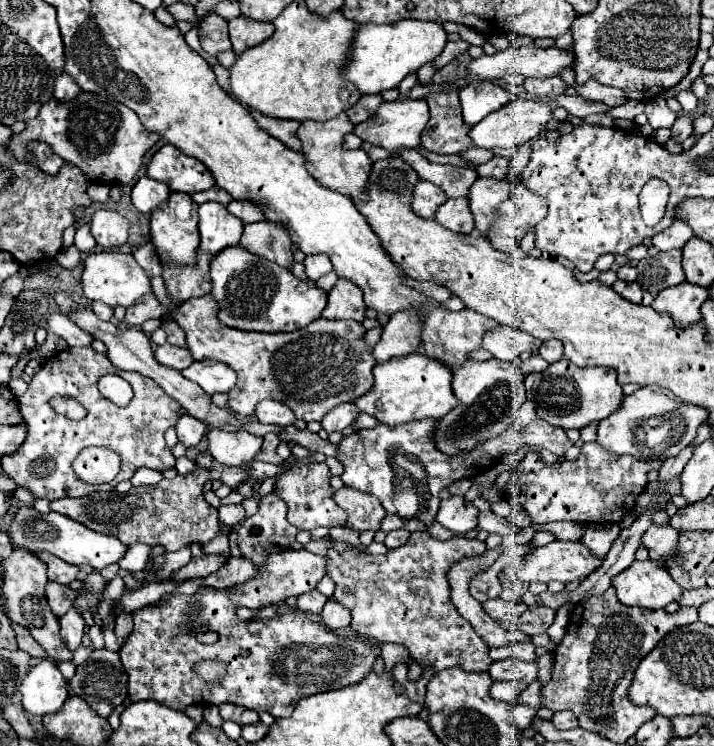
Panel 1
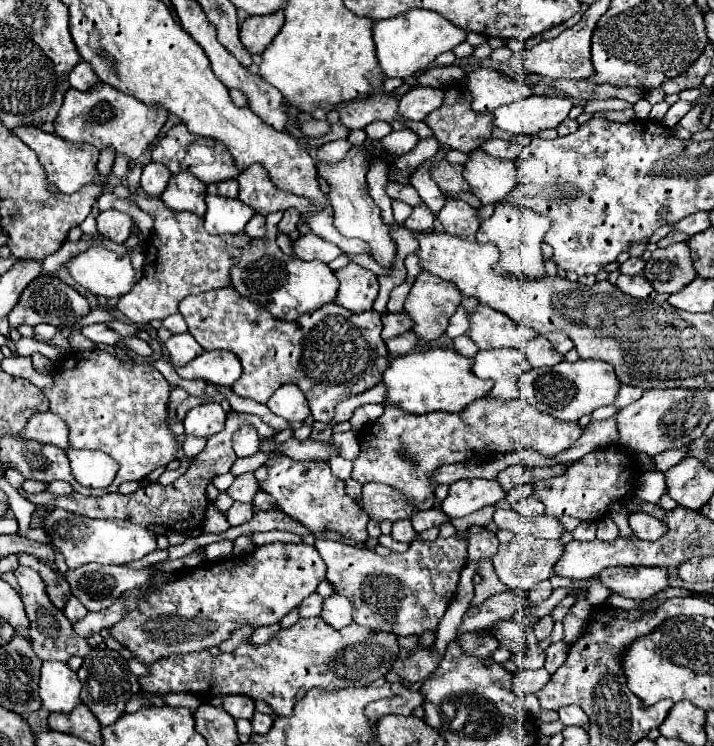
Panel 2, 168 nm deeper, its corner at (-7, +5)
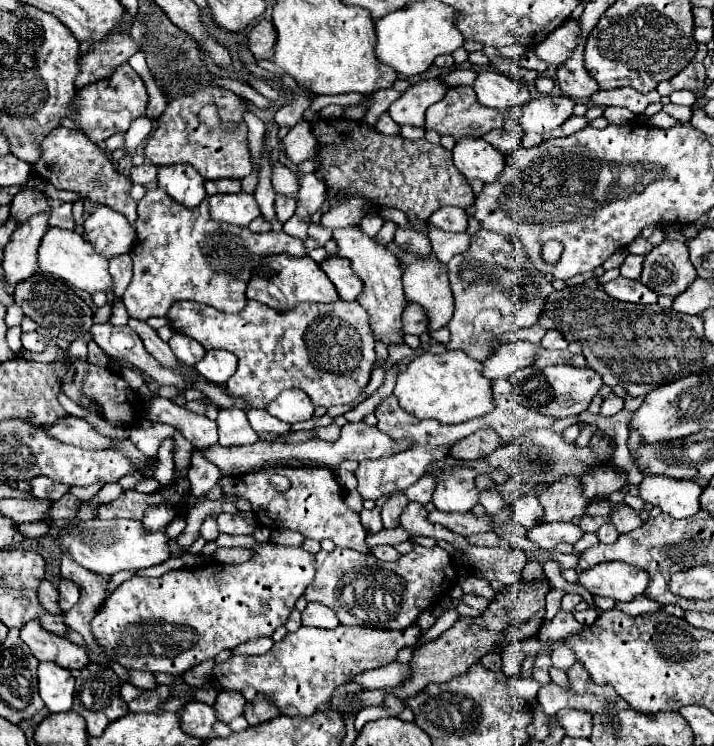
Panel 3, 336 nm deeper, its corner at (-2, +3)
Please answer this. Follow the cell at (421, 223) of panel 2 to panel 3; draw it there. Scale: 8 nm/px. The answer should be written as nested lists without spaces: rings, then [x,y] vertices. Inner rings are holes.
[[[399,227],[397,233],[395,233],[395,243],[405,247],[405,249],[411,249],[415,251],[419,257],[427,257],[431,253],[431,243],[429,243],[429,237],[417,229],[405,229],[405,227]]]

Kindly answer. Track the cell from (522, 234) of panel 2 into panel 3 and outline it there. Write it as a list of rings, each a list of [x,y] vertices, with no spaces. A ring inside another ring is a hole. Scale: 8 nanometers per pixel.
[[[479,229],[471,239],[469,251],[459,253],[457,263],[449,263],[447,269],[455,299],[455,313],[447,325],[451,331],[447,349],[461,349],[477,361],[493,353],[497,347],[493,343],[495,335],[537,323],[541,307],[553,291],[545,275],[529,263],[529,255],[513,239],[497,235],[495,231]]]

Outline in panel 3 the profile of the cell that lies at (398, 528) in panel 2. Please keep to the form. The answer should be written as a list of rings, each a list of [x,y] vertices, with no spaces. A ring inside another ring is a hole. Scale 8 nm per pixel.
[[[397,493],[397,495],[389,497],[389,501],[381,509],[381,517],[383,517],[383,527],[385,529],[399,527],[399,515],[401,515],[405,505],[407,505],[407,497],[405,495]]]

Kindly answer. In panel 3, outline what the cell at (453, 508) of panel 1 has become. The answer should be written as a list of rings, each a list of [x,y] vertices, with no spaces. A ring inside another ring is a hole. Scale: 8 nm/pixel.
[[[475,469],[445,471],[439,477],[433,493],[433,503],[439,511],[447,513],[469,513],[479,503],[479,489],[475,487]]]

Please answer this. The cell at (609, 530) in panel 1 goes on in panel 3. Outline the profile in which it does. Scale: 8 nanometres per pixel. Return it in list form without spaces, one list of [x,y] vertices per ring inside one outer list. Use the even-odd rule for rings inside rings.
[[[603,525],[595,535],[599,537],[601,543],[615,543],[617,537],[619,537],[619,533],[617,533],[617,529],[613,525]]]

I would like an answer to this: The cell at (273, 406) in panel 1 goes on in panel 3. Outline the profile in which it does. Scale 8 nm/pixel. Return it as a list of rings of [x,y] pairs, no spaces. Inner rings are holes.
[[[285,389],[281,391],[281,395],[277,395],[269,405],[267,405],[267,411],[293,425],[297,421],[307,421],[313,417],[313,405],[311,405],[311,399],[299,391],[299,389]]]

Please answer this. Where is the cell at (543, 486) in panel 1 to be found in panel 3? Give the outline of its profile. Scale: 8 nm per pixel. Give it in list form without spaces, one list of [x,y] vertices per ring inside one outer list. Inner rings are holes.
[[[577,475],[553,483],[539,495],[539,501],[545,509],[545,521],[571,521],[573,517],[583,517],[589,505],[589,499],[583,495],[583,483]]]

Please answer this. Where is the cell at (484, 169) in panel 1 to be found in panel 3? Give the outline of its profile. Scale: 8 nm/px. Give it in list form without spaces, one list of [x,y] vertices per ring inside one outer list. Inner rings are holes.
[[[497,129],[497,131],[489,131],[485,137],[483,137],[487,143],[491,143],[497,151],[501,151],[501,155],[511,155],[521,139],[523,139],[523,133],[521,131],[505,131],[505,129]]]

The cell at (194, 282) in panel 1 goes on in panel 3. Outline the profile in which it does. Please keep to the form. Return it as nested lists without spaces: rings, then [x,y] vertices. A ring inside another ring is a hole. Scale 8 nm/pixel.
[[[150,188],[143,199],[137,201],[137,245],[131,251],[133,257],[133,279],[123,295],[123,303],[129,311],[129,317],[147,321],[149,317],[163,317],[167,315],[169,307],[177,301],[197,301],[203,305],[211,305],[225,313],[237,313],[245,307],[245,287],[249,281],[249,271],[255,261],[259,261],[265,255],[277,255],[277,253],[289,253],[293,257],[307,255],[307,247],[301,239],[291,237],[283,231],[275,233],[251,233],[247,227],[235,227],[227,223],[215,223],[209,219],[207,199],[195,207],[187,209],[173,199],[161,188]]]

